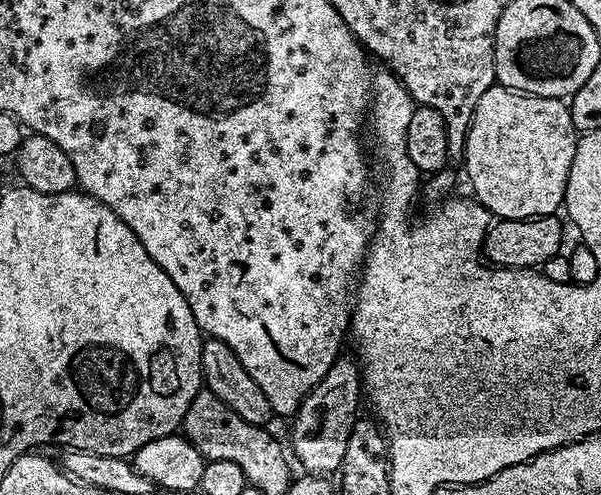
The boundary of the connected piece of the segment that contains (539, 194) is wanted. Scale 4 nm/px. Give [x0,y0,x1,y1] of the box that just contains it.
[464,85,580,219]

